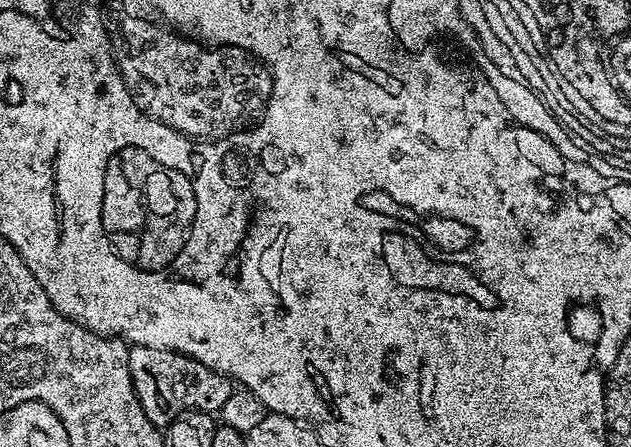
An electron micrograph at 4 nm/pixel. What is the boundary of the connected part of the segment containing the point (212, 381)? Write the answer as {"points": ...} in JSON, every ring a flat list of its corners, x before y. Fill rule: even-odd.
{"points":[[138,345,129,355,131,382,137,399,147,418,155,425,166,427,180,413,180,407,198,409,200,413,218,414,219,409,229,399,233,385,228,378,215,370,197,363,184,353,175,353,171,349,150,349],[176,401,179,406,171,405]]}

